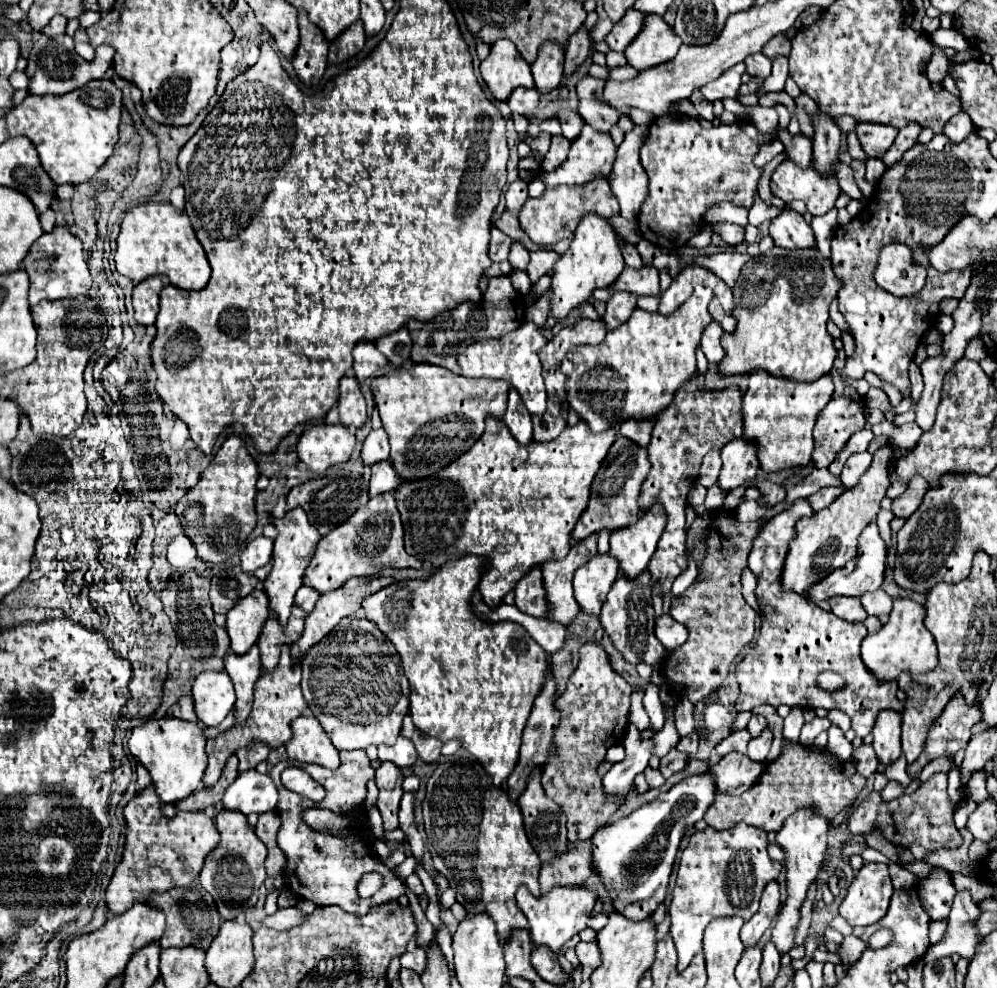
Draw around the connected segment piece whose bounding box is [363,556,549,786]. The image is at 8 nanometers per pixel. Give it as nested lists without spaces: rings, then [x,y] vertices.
[[[479,556],[449,562],[435,570],[427,580],[409,580],[379,590],[363,600],[363,608],[365,618],[379,626],[403,660],[403,670],[411,686],[409,714],[417,730],[439,738],[441,742],[459,740],[491,774],[495,786],[503,786],[519,758],[521,734],[533,710],[535,696],[543,686],[543,672],[549,666],[549,658],[523,626],[517,626],[515,622],[485,624],[471,614],[469,598],[481,580],[483,562],[485,560]]]

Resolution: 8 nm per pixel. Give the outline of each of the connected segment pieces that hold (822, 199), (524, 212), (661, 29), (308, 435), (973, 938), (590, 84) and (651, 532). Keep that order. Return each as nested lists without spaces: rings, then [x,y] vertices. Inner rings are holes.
[[[791,160],[777,166],[771,178],[771,192],[785,204],[803,200],[811,216],[827,214],[841,194],[837,178],[821,178],[813,168],[801,170]]]
[[[597,178],[585,186],[557,186],[547,188],[541,198],[529,198],[519,214],[521,228],[525,234],[539,246],[551,246],[557,244],[563,238],[573,236],[575,226],[583,214],[599,214],[601,218],[609,218],[619,214],[619,204],[615,202],[609,182],[605,178]],[[565,222],[565,226],[563,226]]]
[[[647,14],[645,28],[635,38],[635,42],[627,46],[625,56],[627,62],[641,72],[673,60],[679,46],[681,46],[681,38],[675,34],[675,30],[669,24],[665,24],[661,16]]]
[[[341,424],[307,426],[297,442],[299,460],[309,472],[321,474],[329,466],[347,462],[355,448],[355,436]]]
[[[957,892],[953,906],[951,906],[951,914],[947,918],[947,930],[941,938],[941,942],[937,942],[935,946],[931,946],[925,954],[925,962],[931,962],[935,958],[943,958],[943,956],[953,956],[959,954],[961,958],[969,960],[975,956],[975,950],[981,942],[981,936],[977,932],[975,920],[979,918],[981,910],[979,906],[971,900],[971,896],[967,892]]]
[[[585,76],[577,84],[579,114],[581,114],[583,122],[593,126],[595,130],[609,134],[609,130],[617,124],[619,114],[617,114],[615,108],[611,108],[609,104],[599,100],[601,94],[603,94],[603,86],[605,86],[605,80],[599,80],[599,78],[593,78],[593,76]]]
[[[653,506],[649,512],[641,514],[635,526],[611,532],[611,550],[609,554],[617,558],[619,570],[625,578],[637,578],[647,570],[657,542],[663,534],[665,512],[661,506]]]

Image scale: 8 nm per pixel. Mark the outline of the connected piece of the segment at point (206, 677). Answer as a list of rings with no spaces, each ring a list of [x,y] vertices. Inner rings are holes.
[[[203,672],[193,682],[195,714],[205,726],[217,726],[233,710],[235,690],[225,672]]]

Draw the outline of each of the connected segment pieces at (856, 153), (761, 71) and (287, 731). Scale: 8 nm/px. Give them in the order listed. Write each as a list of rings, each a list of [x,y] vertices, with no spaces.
[[[850,131],[850,132],[846,133],[846,136],[847,136],[847,141],[848,141],[848,139],[851,139],[851,138],[854,139],[854,140],[852,140],[851,143],[849,143],[849,142],[847,143],[847,150],[850,154],[850,156],[852,157],[852,159],[858,159],[863,162],[866,162],[868,159],[867,155],[863,152],[863,149],[861,148],[861,146],[859,146],[857,137],[849,137],[849,136],[857,136],[856,132]]]
[[[761,52],[759,54],[753,54],[753,56],[747,56],[745,58],[745,64],[747,64],[747,74],[749,76],[767,78],[771,74],[771,60],[765,58]]]
[[[283,646],[279,666],[273,672],[263,674],[255,684],[255,702],[253,702],[249,718],[243,724],[229,728],[225,734],[207,740],[205,752],[207,752],[207,758],[209,758],[209,766],[205,770],[205,778],[203,778],[205,788],[211,788],[211,786],[217,784],[217,780],[221,778],[221,772],[223,772],[223,766],[225,766],[227,758],[233,756],[239,748],[247,748],[253,742],[263,742],[271,750],[277,750],[277,748],[285,746],[291,740],[291,728],[289,728],[291,720],[299,718],[305,712],[305,708],[307,708],[307,702],[305,702],[305,698],[301,694],[301,670],[299,670],[299,664],[293,664],[289,648]]]

